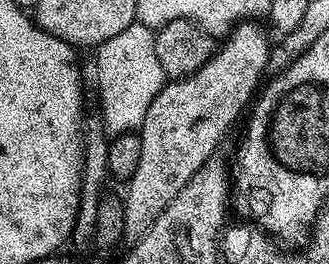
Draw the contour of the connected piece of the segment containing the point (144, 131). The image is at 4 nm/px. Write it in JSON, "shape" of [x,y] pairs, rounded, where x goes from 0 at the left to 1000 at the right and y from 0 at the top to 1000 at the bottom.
{"shape":[[[784,76],[723,87],[678,155],[690,159],[678,174],[672,163],[653,186],[650,208],[593,280],[508,307],[474,364],[474,379],[462,379],[462,398],[450,405],[450,428],[438,439],[438,470],[426,485],[426,621],[377,705],[383,735],[377,731],[371,784],[386,905],[416,909],[438,898],[462,864],[462,848],[486,833],[486,803],[498,803],[498,788],[511,788],[511,773],[523,773],[523,758],[547,742],[571,682],[584,682],[584,667],[596,667],[596,652],[608,652],[608,636],[653,595],[650,564],[684,530],[699,473],[723,443],[739,443],[742,420],[787,352],[790,314],[799,307],[796,277],[821,250],[827,186],[827,155],[821,159],[818,136],[809,133],[812,102],[796,102],[796,91]]]}

